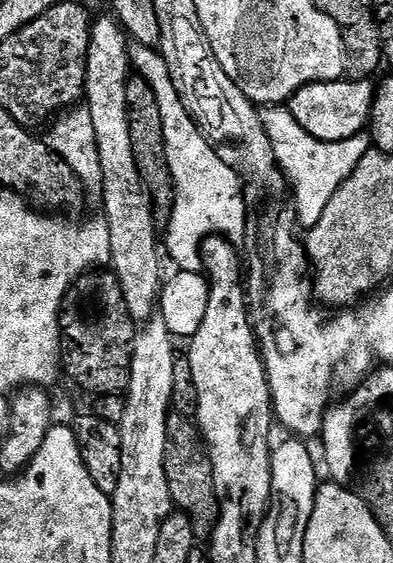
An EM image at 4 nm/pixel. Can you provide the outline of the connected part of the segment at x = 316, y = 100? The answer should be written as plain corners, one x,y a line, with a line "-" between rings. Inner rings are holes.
327,80
321,84
302,86
302,90
287,101
286,107
292,113
294,122
298,122
306,134
322,142
342,142
361,135
367,129
375,93
376,84
372,80

